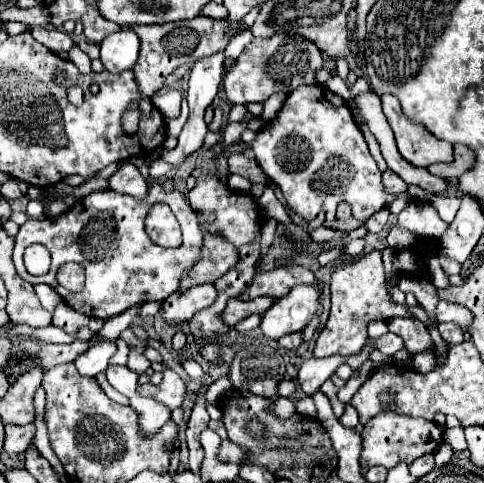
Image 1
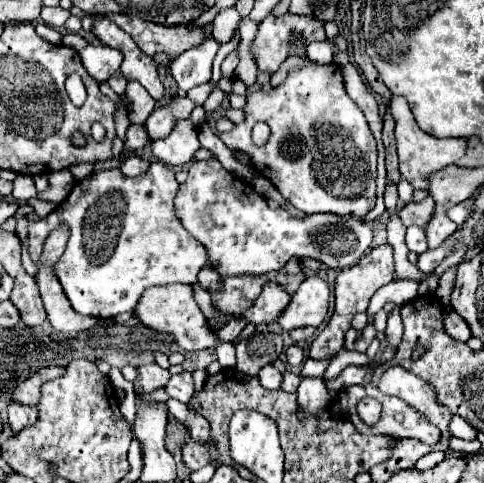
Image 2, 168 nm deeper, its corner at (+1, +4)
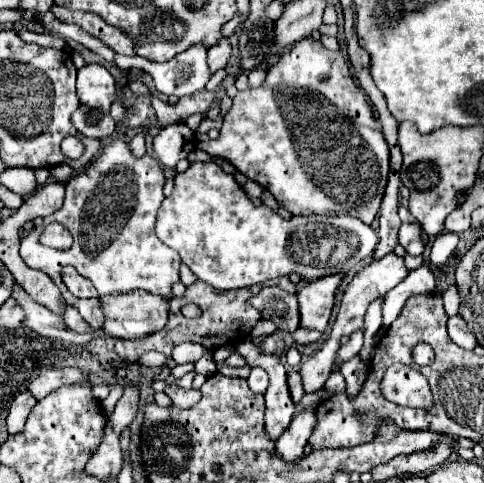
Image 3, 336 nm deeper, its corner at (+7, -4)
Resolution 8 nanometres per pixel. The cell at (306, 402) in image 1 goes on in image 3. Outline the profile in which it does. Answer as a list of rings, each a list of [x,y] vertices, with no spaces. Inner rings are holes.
[[[250,340],[238,344],[236,352],[248,364],[258,364],[260,368],[264,368],[270,376],[270,386],[264,394],[266,396],[266,430],[268,430],[268,440],[276,442],[280,434],[288,428],[294,416],[294,404],[286,384],[286,366],[280,362],[280,356],[262,352]]]

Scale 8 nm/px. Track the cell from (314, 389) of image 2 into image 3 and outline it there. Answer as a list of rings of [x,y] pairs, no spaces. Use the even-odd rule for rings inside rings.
[[[304,410],[296,414],[290,422],[290,426],[284,430],[284,434],[276,442],[276,454],[284,462],[296,462],[304,456],[304,446],[312,434],[312,428],[316,426],[314,410]]]

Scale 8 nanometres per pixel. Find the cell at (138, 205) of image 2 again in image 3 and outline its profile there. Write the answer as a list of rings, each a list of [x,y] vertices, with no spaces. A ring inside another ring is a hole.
[[[112,140],[98,154],[96,162],[80,170],[82,174],[74,174],[66,186],[66,198],[62,208],[54,214],[46,216],[40,226],[36,226],[28,236],[22,238],[20,256],[22,260],[52,278],[52,282],[60,288],[64,300],[78,308],[82,318],[92,328],[102,328],[104,316],[100,308],[100,300],[80,300],[62,282],[62,268],[74,266],[80,276],[92,280],[98,294],[112,292],[130,292],[130,290],[146,290],[150,294],[158,294],[162,298],[172,296],[172,284],[178,282],[180,256],[162,244],[154,234],[156,212],[164,200],[164,172],[156,158],[150,154],[134,156],[128,148],[126,140]],[[50,222],[66,224],[70,234],[74,236],[74,244],[68,250],[52,250],[38,242],[42,230]]]

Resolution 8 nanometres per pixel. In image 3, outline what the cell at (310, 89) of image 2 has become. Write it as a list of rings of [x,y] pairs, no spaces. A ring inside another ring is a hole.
[[[304,38],[284,52],[260,88],[238,92],[224,118],[220,136],[210,140],[204,134],[196,134],[196,148],[232,162],[244,176],[270,190],[294,216],[350,214],[372,224],[388,182],[388,144],[384,136],[380,136],[380,126],[366,94],[354,84],[344,56],[324,48],[324,44],[314,38]]]

